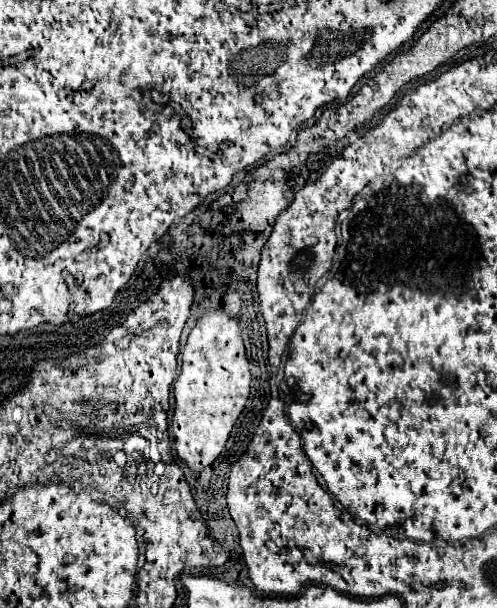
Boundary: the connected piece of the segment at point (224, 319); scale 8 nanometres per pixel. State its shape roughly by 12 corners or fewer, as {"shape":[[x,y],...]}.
{"shape":[[198,319],[174,383],[176,455],[202,471],[250,395],[238,323]]}

